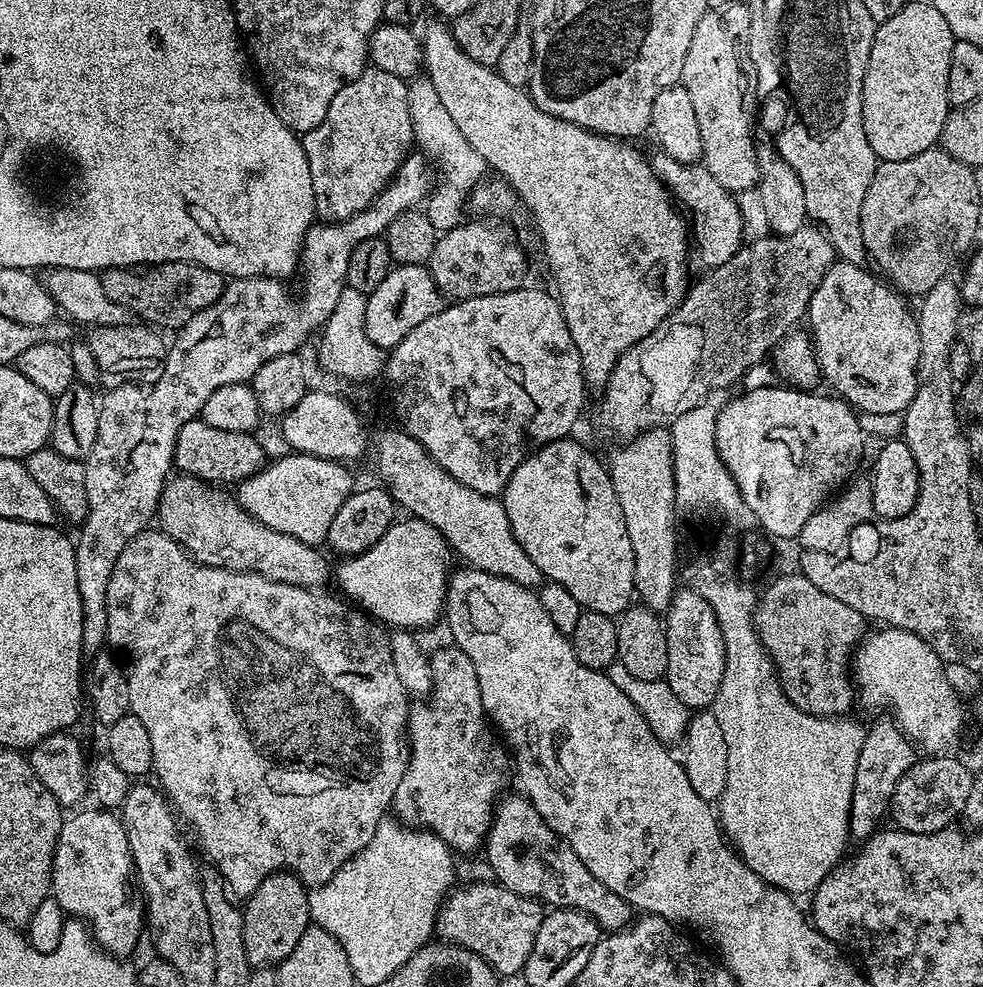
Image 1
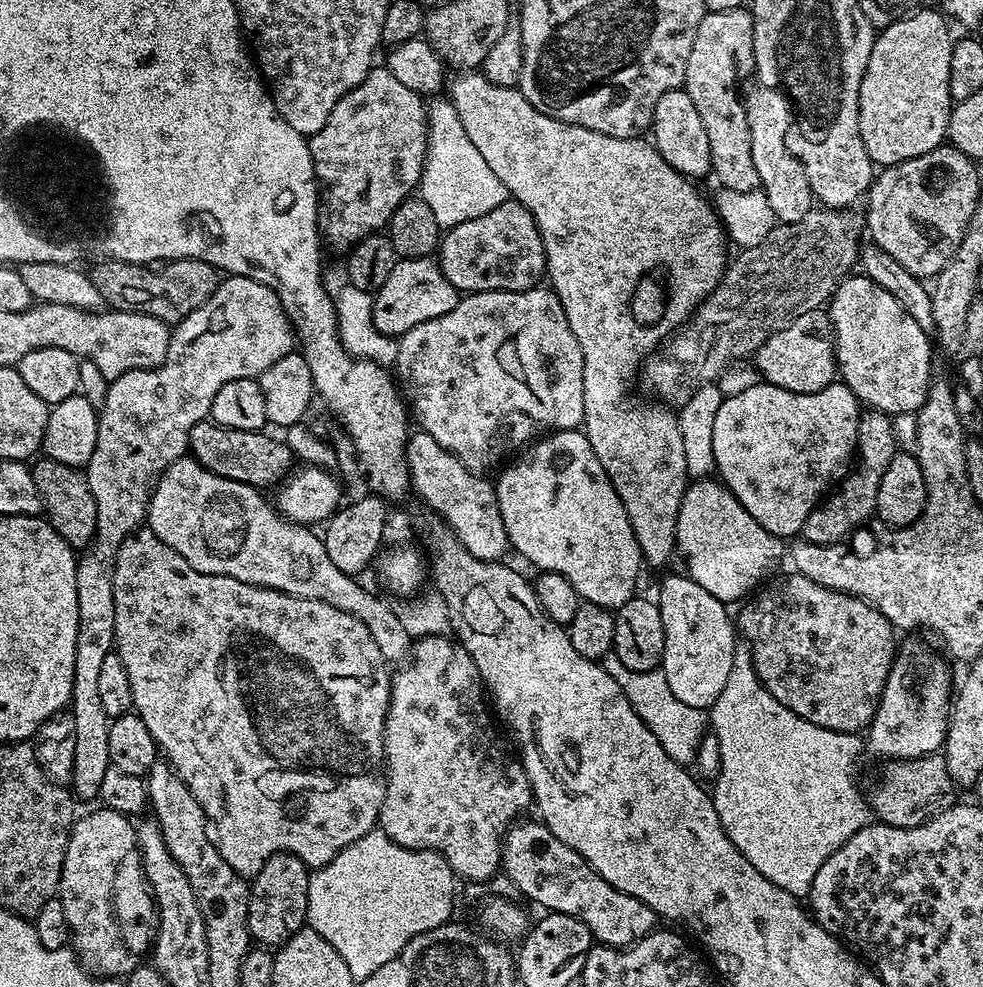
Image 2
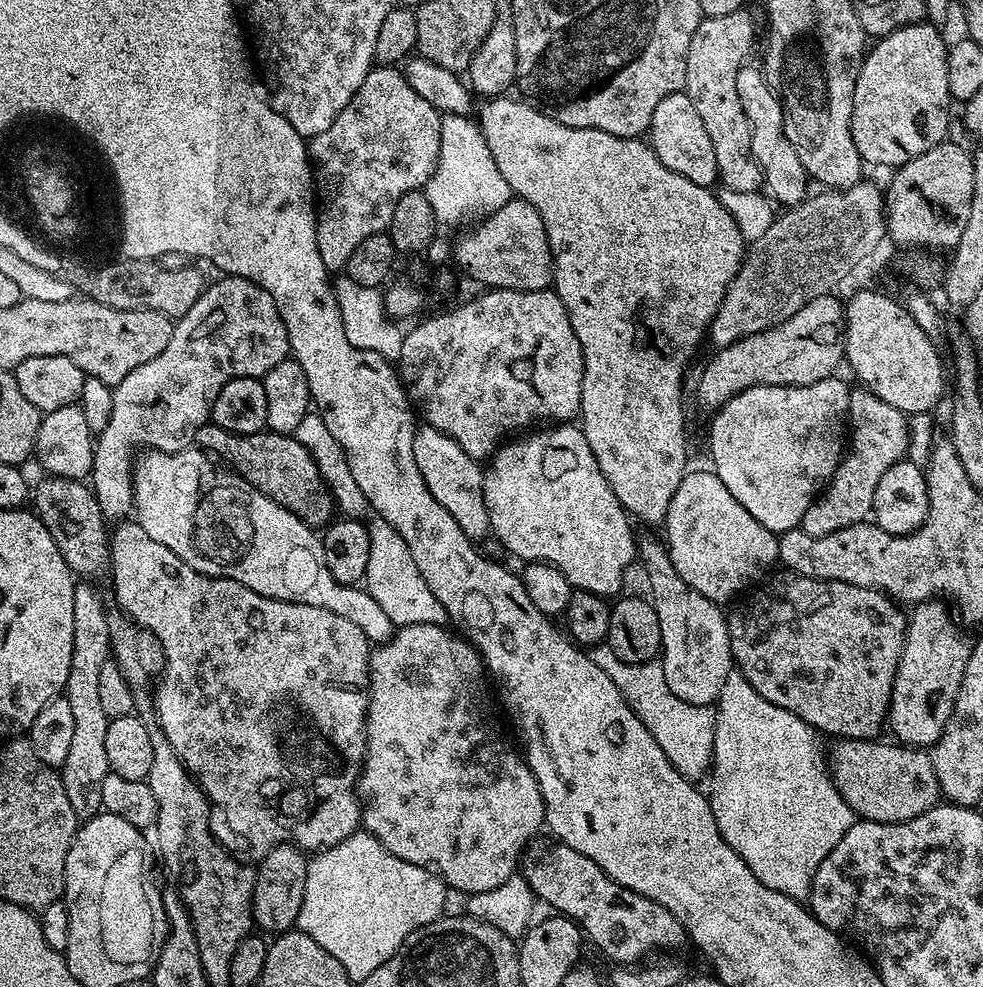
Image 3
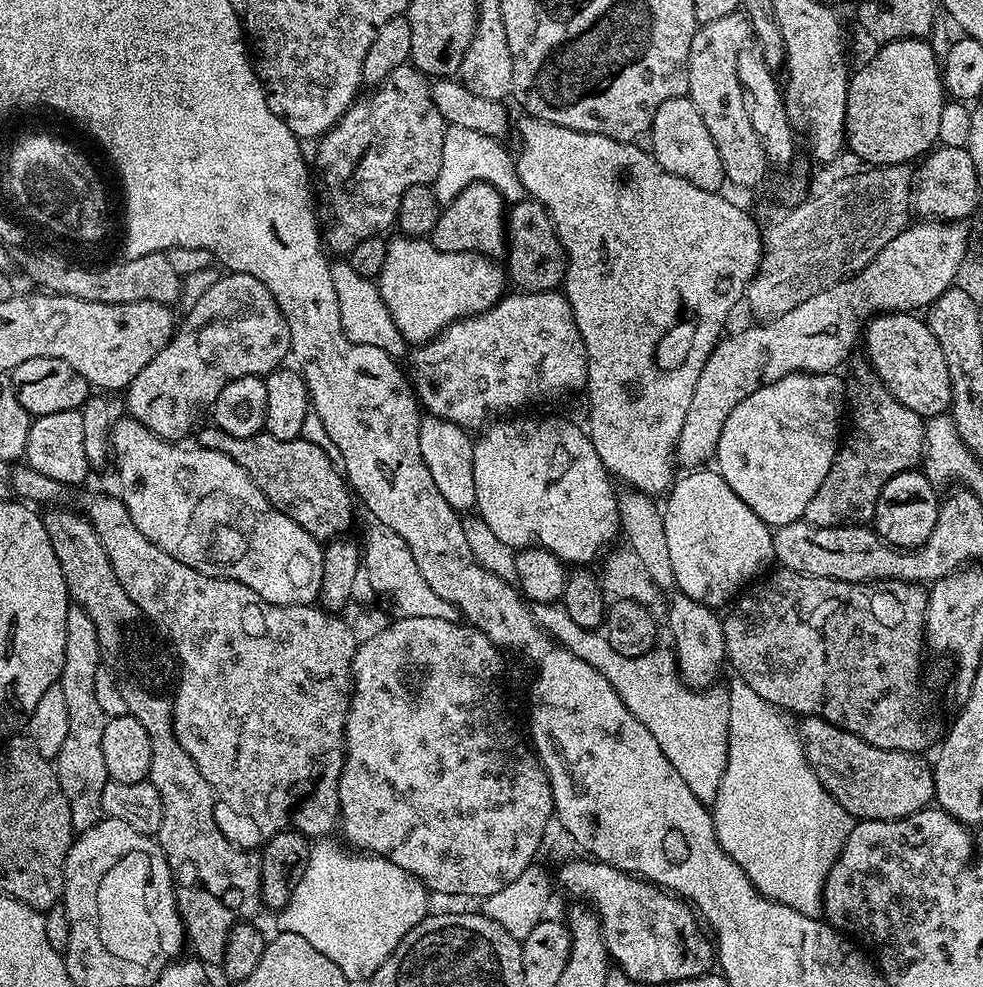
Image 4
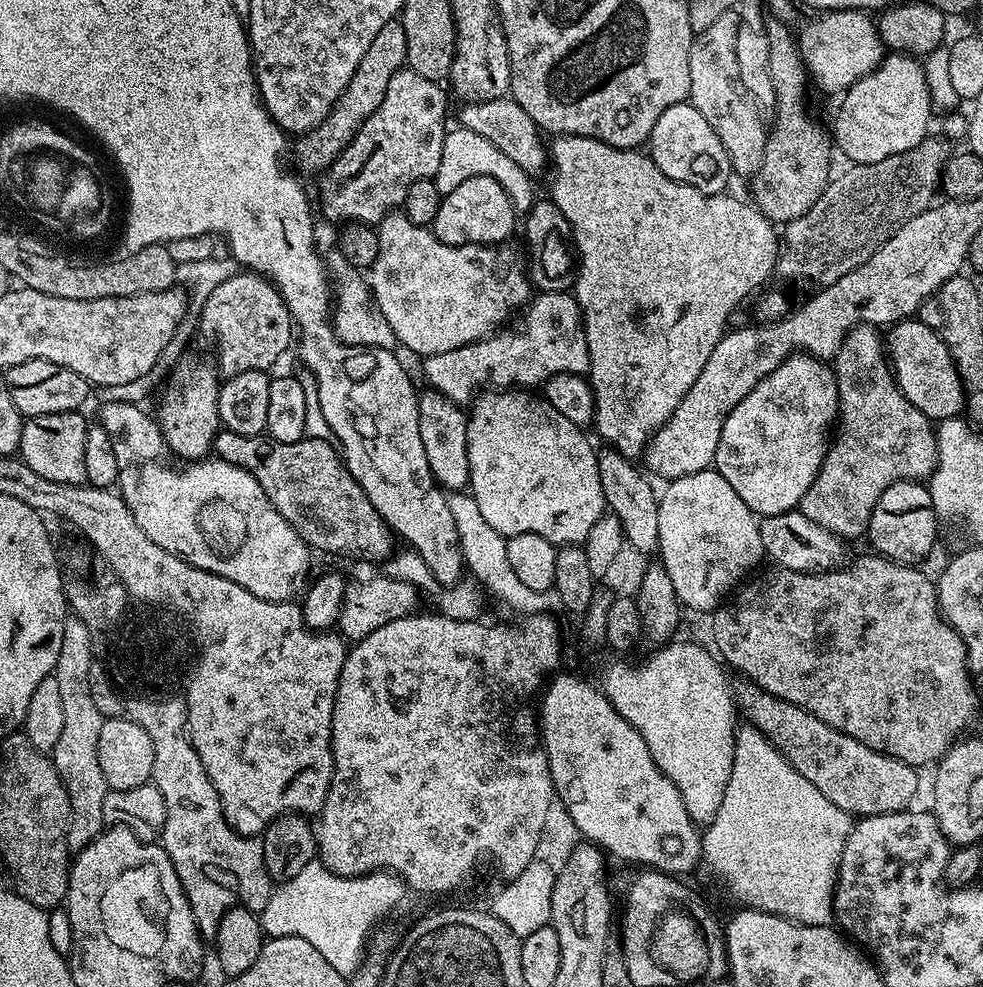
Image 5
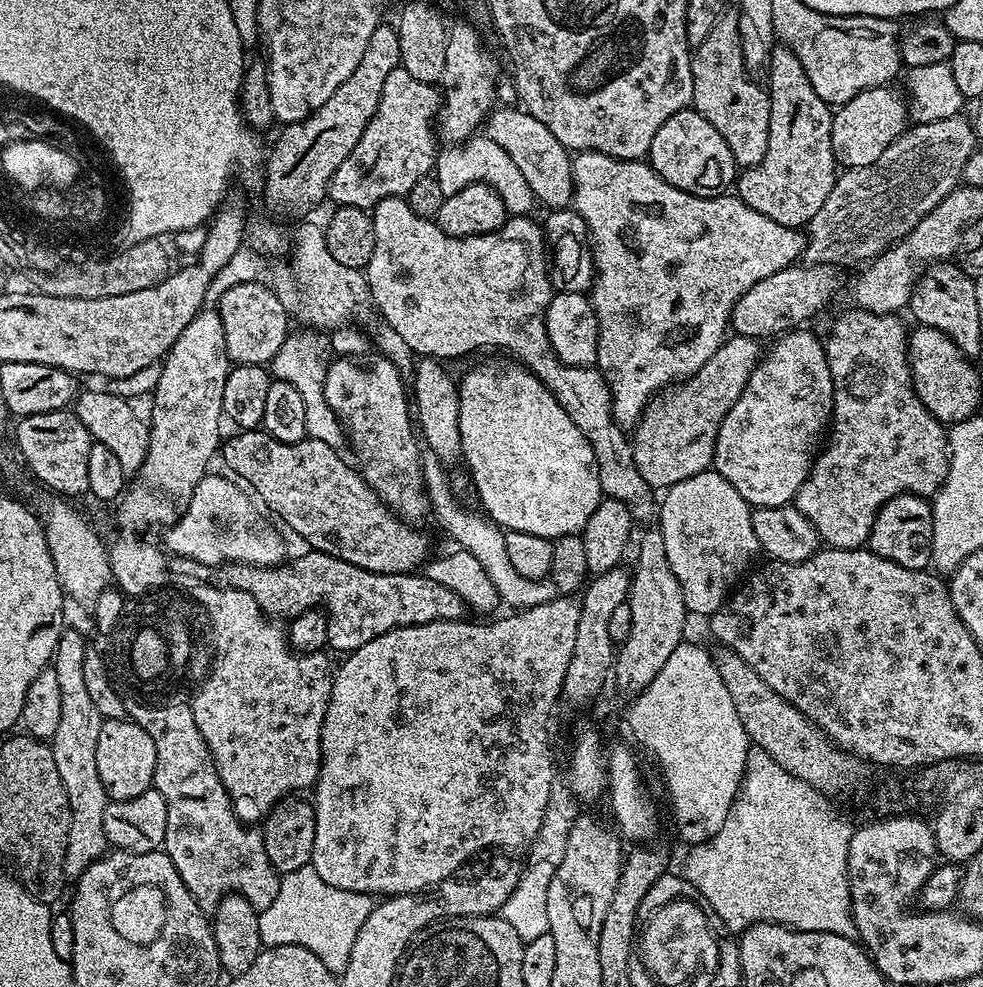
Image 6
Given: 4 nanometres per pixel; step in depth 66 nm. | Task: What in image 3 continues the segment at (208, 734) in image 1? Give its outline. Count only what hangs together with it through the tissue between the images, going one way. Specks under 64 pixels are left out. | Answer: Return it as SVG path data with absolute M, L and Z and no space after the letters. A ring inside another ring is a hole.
M120 522L111 529L110 577L111 576L112 588L116 591L117 602L120 603L117 604L119 611L123 612L129 620L139 625L144 631L150 632L152 637L160 644L160 648L164 651L162 671L154 684L154 711L156 714L156 722L160 725L162 734L166 734L166 742L170 742L174 754L183 762L184 767L191 772L192 777L194 777L197 784L200 785L200 789L204 791L204 795L208 797L209 801L211 801L215 807L217 804L218 807L224 808L225 822L228 823L238 835L244 836L245 842L248 843L250 847L260 848L259 850L267 850L273 848L275 844L286 844L289 842L295 844L297 848L303 848L305 850L323 850L334 846L338 842L342 842L351 832L357 831L362 824L362 801L358 795L357 788L360 779L360 770L364 767L364 750L366 747L364 725L368 723L368 693L370 688L368 683L370 641L366 638L366 634L362 634L362 630L358 630L358 626L354 626L354 622L349 622L347 618L342 618L342 614L334 614L334 610L322 610L318 606L310 606L309 604L266 598L262 594L258 594L238 582L226 579L224 576L207 576L206 574L202 574L198 570L186 566L186 562L182 562L182 558L178 558L178 554L173 554L171 550L166 550L166 546L162 546L159 542L154 542L154 538L150 538L150 534L146 534L146 530L142 530L142 526L135 522Z

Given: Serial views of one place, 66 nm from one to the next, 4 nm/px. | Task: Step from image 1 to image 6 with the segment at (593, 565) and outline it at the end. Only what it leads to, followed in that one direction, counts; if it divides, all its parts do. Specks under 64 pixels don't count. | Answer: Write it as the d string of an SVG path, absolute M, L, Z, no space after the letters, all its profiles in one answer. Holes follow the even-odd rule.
M511 363L480 364L458 380L462 460L468 463L466 471L472 477L474 496L480 499L483 515L508 532L538 534L550 541L583 533L590 514L602 499L590 442L543 382L523 364Z

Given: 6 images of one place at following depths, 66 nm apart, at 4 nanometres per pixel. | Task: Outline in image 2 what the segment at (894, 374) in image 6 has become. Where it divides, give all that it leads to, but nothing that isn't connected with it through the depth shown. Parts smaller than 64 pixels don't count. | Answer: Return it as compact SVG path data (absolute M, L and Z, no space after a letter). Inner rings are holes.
M875 410L861 411L858 438L856 439L858 463L836 485L831 495L817 504L815 510L810 514L810 518L806 518L799 535L815 544L839 544L847 541L849 539L847 536L859 524L866 523L870 518L873 519L882 474L886 474L886 466L890 466L897 451L896 438L892 429L892 416L887 412Z

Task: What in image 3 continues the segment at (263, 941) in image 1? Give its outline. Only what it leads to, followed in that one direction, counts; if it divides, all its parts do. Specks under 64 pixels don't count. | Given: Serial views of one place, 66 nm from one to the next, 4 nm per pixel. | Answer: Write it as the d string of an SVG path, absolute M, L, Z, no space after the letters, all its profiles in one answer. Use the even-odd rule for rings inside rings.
M275 844L263 853L255 865L256 881L252 895L252 919L261 933L279 934L296 928L296 919L302 910L302 894L306 894L306 870L309 857L305 849L295 844Z

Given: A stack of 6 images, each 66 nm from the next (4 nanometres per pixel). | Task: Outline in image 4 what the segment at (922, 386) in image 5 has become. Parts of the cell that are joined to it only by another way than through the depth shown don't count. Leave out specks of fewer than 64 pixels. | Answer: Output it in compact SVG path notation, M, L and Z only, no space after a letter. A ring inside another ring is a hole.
M886 312L867 321L862 344L868 347L867 363L886 390L919 416L943 416L952 407L950 370L938 338L923 319L912 312Z

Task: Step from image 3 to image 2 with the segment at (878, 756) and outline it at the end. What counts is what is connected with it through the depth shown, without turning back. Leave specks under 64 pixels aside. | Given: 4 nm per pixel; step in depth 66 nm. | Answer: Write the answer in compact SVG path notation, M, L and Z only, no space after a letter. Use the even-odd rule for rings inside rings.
M933 754L913 760L894 760L880 776L880 789L872 796L879 823L895 828L913 828L957 803L958 785L946 766L943 755Z

